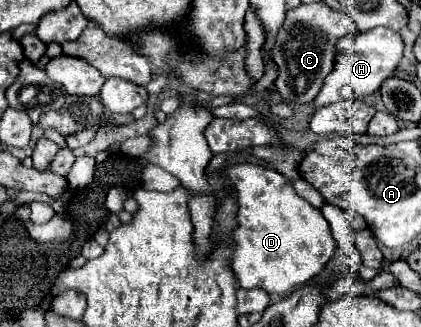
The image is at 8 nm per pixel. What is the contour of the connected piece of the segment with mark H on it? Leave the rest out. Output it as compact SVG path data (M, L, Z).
M376 26L372 30L354 32L354 34L340 38L340 42L336 42L336 50L338 50L338 54L334 58L334 70L326 76L326 82L314 100L316 108L328 106L328 104L334 104L340 100L352 100L352 98L360 100L364 96L378 92L382 82L386 78L390 78L394 74L396 66L400 64L400 58L404 52L404 42L398 32L384 28L384 26Z

